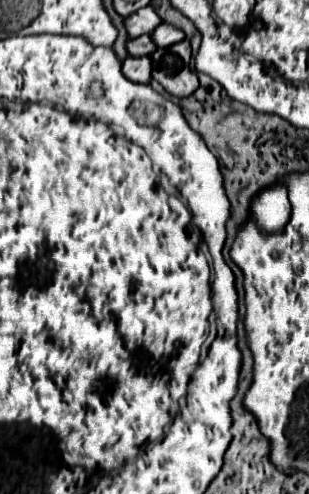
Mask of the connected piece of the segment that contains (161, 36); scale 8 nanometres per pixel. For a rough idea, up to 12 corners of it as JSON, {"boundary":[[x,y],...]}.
{"boundary":[[160,24],[154,42],[160,48],[182,42],[186,34],[176,26]]}

